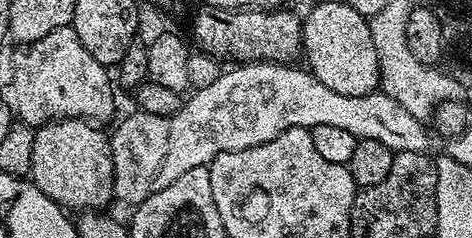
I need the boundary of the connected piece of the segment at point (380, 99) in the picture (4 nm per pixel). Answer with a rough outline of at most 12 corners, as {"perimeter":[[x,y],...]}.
{"perimeter":[[299,65],[224,70],[179,111],[110,136],[114,198],[138,205],[222,151],[333,125],[426,152],[382,90],[345,97]]}

